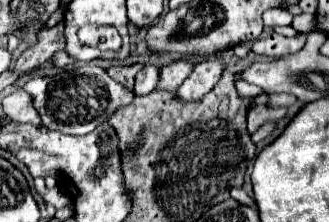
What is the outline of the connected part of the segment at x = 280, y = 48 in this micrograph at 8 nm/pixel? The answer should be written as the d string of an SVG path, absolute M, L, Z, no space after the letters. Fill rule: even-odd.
M273 33L271 37L263 39L261 45L257 45L257 53L259 55L267 55L267 57L283 57L283 55L289 55L289 53L295 53L299 51L305 41L307 41L309 33L297 33L295 37L283 37L283 35L277 35Z

